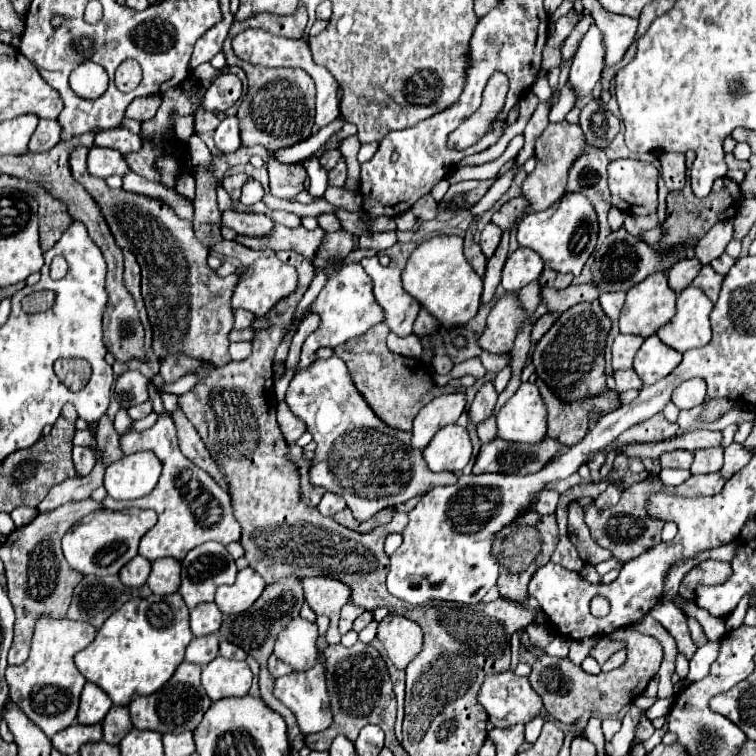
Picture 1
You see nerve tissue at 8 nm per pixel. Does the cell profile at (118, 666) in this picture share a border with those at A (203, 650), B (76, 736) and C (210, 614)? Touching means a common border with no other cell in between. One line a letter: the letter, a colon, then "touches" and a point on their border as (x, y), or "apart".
A: touches (186, 647)
B: apart
C: touches (189, 624)

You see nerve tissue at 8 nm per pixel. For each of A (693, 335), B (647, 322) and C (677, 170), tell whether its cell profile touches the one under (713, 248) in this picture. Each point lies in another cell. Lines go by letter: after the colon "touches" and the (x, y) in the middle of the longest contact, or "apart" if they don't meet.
A: apart
B: apart
C: apart

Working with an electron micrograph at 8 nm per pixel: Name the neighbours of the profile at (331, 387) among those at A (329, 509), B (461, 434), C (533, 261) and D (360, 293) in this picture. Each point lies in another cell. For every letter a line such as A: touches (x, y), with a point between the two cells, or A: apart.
A: touches (335, 493)
B: touches (433, 470)
C: apart
D: touches (293, 376)

